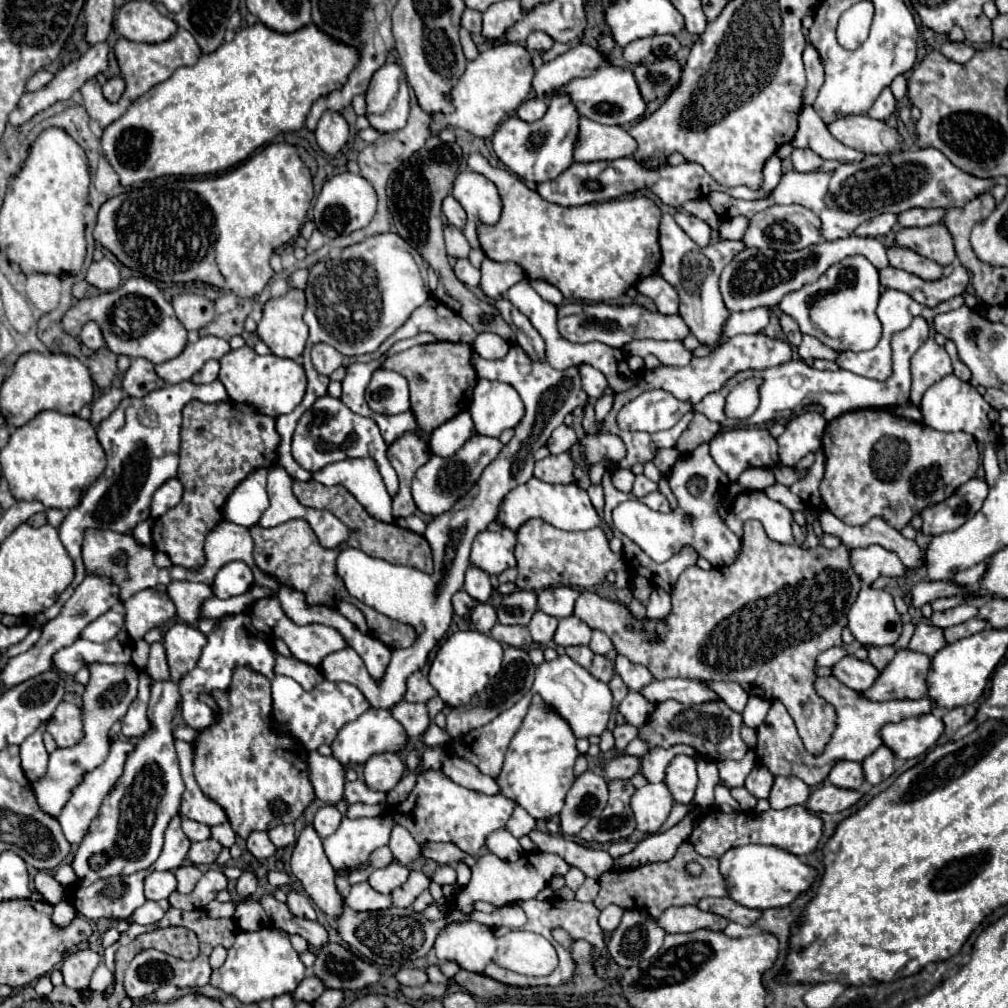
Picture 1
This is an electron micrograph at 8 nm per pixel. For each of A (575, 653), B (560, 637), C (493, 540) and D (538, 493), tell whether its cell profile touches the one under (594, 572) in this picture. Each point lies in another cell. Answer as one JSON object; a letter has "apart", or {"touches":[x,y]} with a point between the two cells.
{"A":"apart","B":"apart","C":{"touches":[514,548]},"D":{"touches":[554,526]}}

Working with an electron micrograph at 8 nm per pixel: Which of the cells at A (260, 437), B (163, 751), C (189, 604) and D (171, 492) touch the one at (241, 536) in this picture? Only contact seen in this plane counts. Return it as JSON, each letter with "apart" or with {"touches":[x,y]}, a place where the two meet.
{"A":{"touches":[203,549]},"B":"apart","C":{"touches":[196,581]},"D":"apart"}

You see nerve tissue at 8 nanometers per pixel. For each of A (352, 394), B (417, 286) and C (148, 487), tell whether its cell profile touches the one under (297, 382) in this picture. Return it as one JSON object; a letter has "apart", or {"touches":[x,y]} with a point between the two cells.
{"A":"apart","B":{"touches":[304,394]},"C":{"touches":[225,388]}}

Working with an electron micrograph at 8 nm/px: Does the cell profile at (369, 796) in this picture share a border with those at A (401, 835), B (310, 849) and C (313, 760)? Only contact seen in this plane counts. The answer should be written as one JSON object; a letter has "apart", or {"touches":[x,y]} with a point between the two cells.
{"A":"apart","B":"apart","C":{"touches":[342,792]}}

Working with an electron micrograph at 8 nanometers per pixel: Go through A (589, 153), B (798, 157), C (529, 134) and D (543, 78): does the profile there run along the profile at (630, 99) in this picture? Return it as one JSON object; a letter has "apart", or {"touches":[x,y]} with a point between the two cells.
{"A":{"touches":[600,123]},"B":"apart","C":{"touches":[570,99]},"D":{"touches":[574,78]}}

